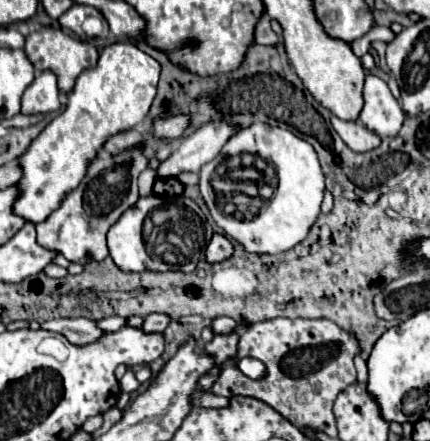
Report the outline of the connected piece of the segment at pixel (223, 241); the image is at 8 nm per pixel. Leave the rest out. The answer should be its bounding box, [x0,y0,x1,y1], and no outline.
[206,234,234,262]

